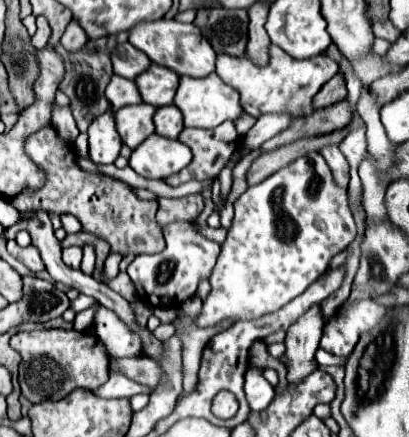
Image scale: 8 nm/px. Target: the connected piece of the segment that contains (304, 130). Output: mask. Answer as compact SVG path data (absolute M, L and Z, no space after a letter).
M339 102L337 106L329 106L325 110L315 110L313 114L305 118L295 118L287 130L277 134L275 138L267 140L261 146L261 154L273 152L285 144L297 142L301 138L311 138L311 136L323 136L331 134L337 130L343 130L351 122L351 108L345 102Z

